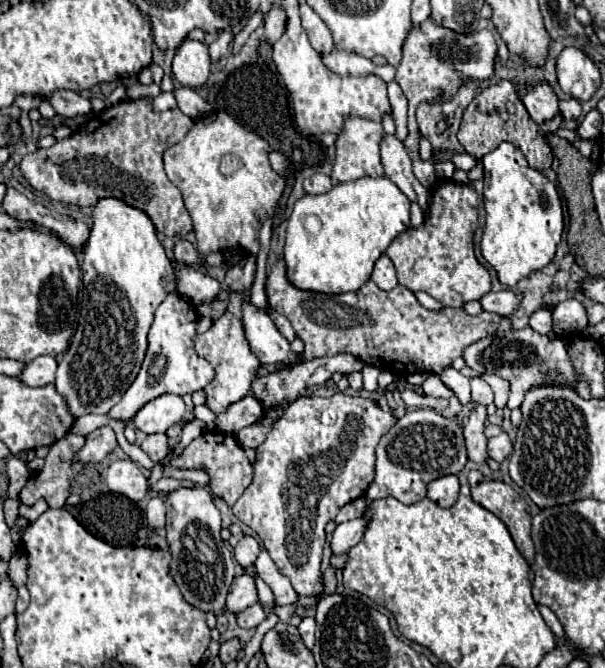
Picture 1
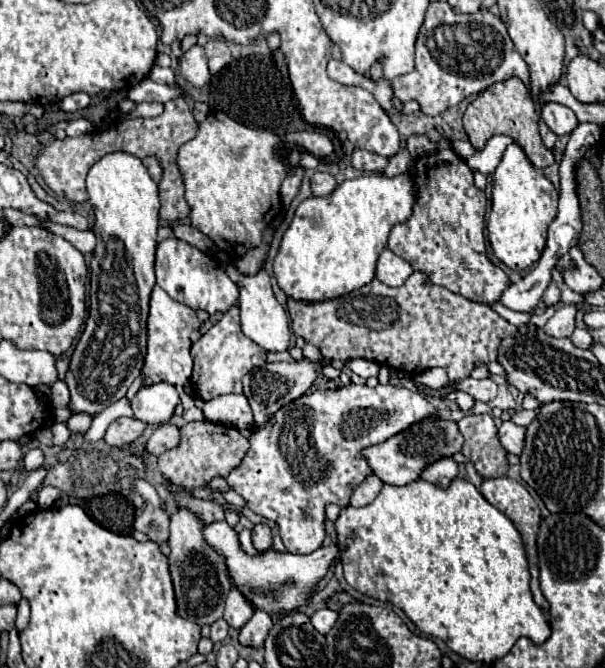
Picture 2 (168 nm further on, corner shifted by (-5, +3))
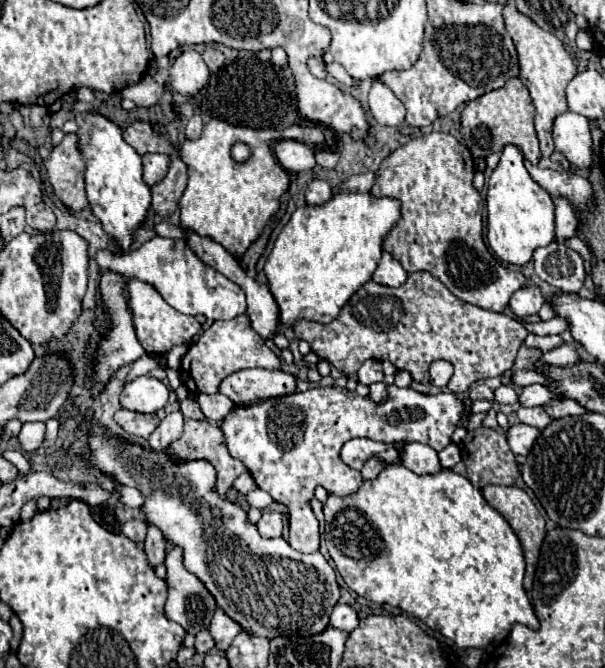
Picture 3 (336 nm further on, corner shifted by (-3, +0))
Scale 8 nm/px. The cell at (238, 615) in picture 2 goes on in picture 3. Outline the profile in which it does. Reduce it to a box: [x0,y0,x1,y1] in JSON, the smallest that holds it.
[208,608,242,650]

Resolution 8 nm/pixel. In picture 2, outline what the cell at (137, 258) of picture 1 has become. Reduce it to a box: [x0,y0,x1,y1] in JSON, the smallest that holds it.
[54,153,158,421]

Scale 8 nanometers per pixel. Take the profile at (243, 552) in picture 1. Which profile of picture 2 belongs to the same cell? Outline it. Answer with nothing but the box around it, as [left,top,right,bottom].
[252,525,272,553]

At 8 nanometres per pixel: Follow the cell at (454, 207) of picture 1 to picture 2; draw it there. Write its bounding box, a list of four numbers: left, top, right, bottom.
[388,141,510,303]

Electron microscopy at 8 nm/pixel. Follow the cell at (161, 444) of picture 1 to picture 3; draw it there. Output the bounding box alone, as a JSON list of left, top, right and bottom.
[148,410,184,450]

